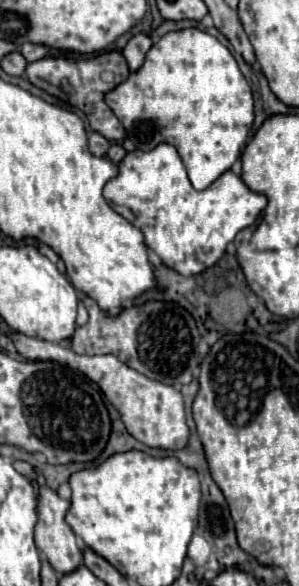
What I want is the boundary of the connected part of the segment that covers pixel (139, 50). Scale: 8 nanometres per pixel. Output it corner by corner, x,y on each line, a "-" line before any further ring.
140,32
140,34
136,34
136,36
132,36
132,38
128,40
128,44
124,46
122,54
124,54
124,58
128,60
130,70
138,70
138,68
142,66
144,54
150,50
150,46
152,46
152,40
150,40
150,36
144,34
144,32

